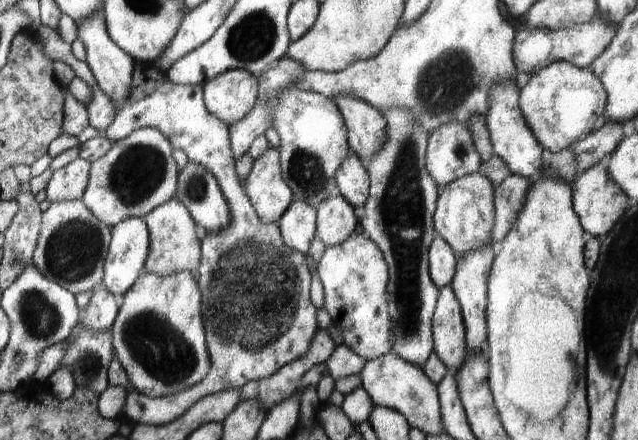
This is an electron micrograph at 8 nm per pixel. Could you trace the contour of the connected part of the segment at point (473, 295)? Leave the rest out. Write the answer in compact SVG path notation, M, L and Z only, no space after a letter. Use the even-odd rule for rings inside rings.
M492 242L487 243L483 248L479 248L477 251L464 254L464 256L458 257L456 263L455 277L453 277L451 287L453 288L455 295L458 298L458 302L462 306L462 315L465 317L466 324L466 342L469 352L486 353L486 339L489 333L489 328L486 326L486 305L489 301L489 277L490 271L493 269L494 254L492 248Z

